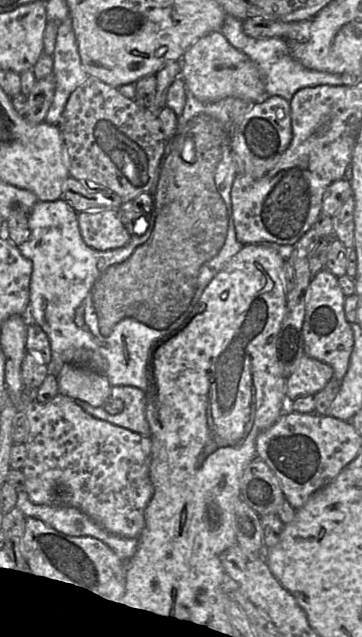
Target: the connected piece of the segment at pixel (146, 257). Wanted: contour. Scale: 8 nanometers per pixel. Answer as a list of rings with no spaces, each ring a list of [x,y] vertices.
[[[182,77],[174,80],[167,92],[166,106],[176,113],[178,122],[174,136],[167,141],[160,165],[154,176],[153,184],[148,191],[154,197],[151,224],[143,235],[130,238],[129,242],[121,248],[98,251],[89,247],[80,233],[78,213],[64,200],[60,198],[56,201],[37,201],[28,217],[29,236],[18,247],[21,254],[32,262],[28,318],[31,324],[38,325],[48,336],[53,354],[53,360],[48,365],[50,373],[56,374],[63,365],[68,365],[62,364],[62,353],[66,350],[71,348],[88,348],[98,352],[105,359],[107,370],[104,376],[112,387],[131,386],[139,388],[144,393],[148,390],[147,362],[150,349],[186,321],[198,305],[202,293],[208,284],[245,246],[237,240],[232,213],[231,188],[237,175],[237,166],[232,155],[232,141],[237,127],[254,103],[235,97],[227,97],[210,103],[201,102],[187,89]]]

